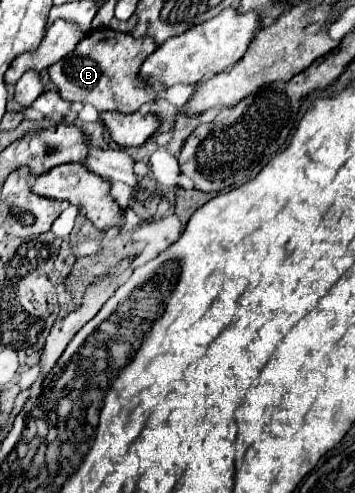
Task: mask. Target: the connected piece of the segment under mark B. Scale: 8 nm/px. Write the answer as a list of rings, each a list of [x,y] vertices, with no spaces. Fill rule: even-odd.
[[[97,29],[89,31],[83,41],[63,59],[53,63],[47,71],[51,81],[57,85],[59,95],[73,103],[91,103],[97,111],[119,111],[119,113],[135,113],[143,103],[155,99],[155,95],[165,89],[161,85],[145,85],[137,79],[137,71],[147,55],[157,49],[151,37],[133,39],[127,33],[119,33],[113,29]]]

